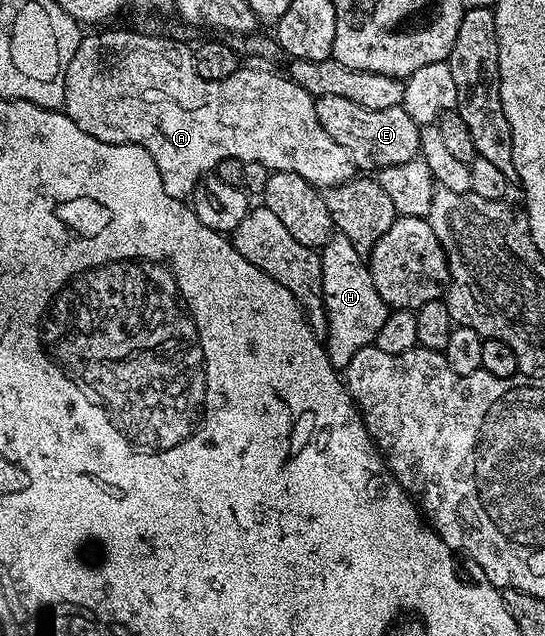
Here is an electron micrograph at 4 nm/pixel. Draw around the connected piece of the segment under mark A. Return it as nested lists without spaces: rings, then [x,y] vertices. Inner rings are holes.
[[[101,31],[98,35],[86,34],[82,38],[79,49],[75,49],[75,57],[71,57],[71,65],[67,65],[63,110],[71,117],[71,121],[75,121],[75,125],[79,125],[79,129],[83,129],[83,133],[91,133],[91,137],[95,137],[99,141],[134,143],[147,149],[147,153],[151,153],[151,157],[159,169],[163,189],[167,189],[167,193],[171,193],[171,197],[182,201],[188,200],[192,196],[195,185],[200,181],[202,175],[212,172],[220,159],[238,159],[240,163],[261,163],[270,173],[294,171],[299,173],[299,177],[303,177],[318,189],[328,189],[337,187],[341,183],[350,182],[354,178],[355,168],[349,151],[343,149],[343,145],[339,145],[339,141],[335,141],[335,137],[331,137],[327,133],[327,129],[323,129],[323,125],[319,125],[319,121],[315,117],[314,96],[308,95],[303,88],[295,85],[292,79],[284,74],[281,75],[276,75],[273,71],[256,71],[255,68],[245,65],[235,73],[231,73],[231,77],[227,77],[223,81],[203,81],[203,77],[199,77],[199,73],[195,73],[193,53],[188,46],[185,48],[183,44],[176,43],[173,39],[164,39],[161,35],[144,35],[141,31]]]

